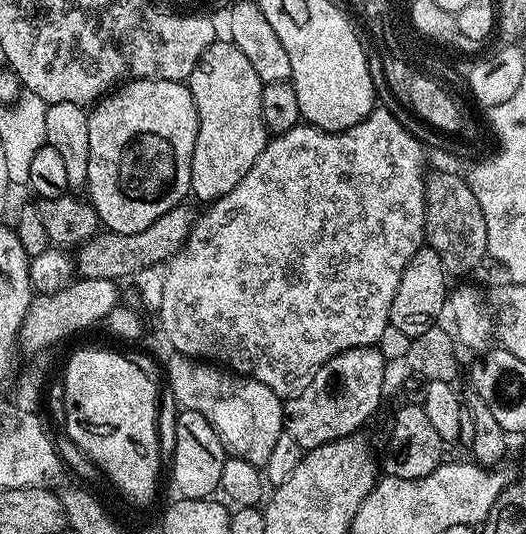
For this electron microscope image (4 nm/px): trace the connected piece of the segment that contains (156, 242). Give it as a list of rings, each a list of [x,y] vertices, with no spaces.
[[[184,202],[167,211],[145,230],[137,234],[121,234],[120,232],[102,231],[93,239],[80,245],[75,254],[76,271],[84,278],[105,278],[120,281],[121,278],[134,277],[143,268],[166,263],[183,247],[187,236],[197,218],[197,211]]]

